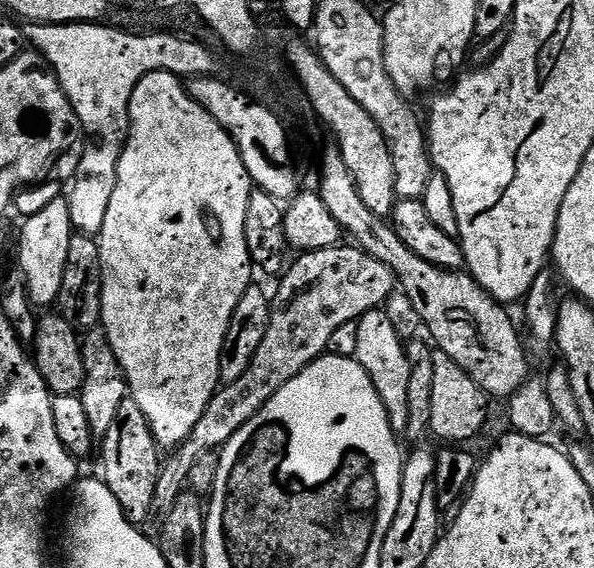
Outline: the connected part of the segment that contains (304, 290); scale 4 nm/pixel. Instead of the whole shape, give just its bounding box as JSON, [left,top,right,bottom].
[143,245,397,537]

